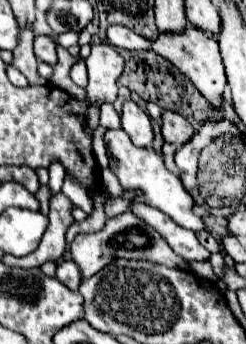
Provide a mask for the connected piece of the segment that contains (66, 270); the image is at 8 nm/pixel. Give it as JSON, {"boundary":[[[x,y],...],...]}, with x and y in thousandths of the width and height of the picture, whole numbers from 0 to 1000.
{"boundary":[[[240,759],[232,770],[232,794],[248,823],[264,823],[289,846],[313,846],[337,805],[329,805],[329,788],[321,788],[321,770],[305,759]]]}

